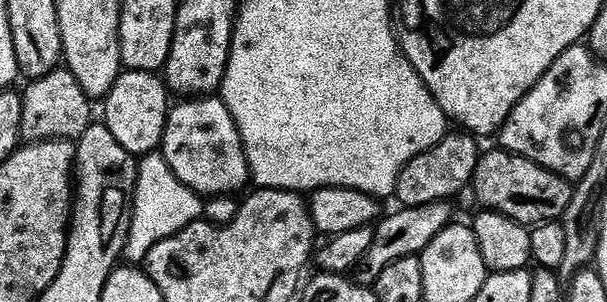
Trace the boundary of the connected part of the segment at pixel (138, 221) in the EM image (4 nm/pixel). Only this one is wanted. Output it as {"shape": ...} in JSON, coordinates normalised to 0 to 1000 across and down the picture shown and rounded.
{"shape":[[[265,510],[231,520],[226,629],[216,672],[219,732],[213,742],[213,811],[208,815],[206,834],[219,868],[237,864],[255,811],[282,788],[292,768],[300,768],[308,745],[320,742],[334,715],[333,652],[316,636],[301,603],[295,603],[295,589]]]}

